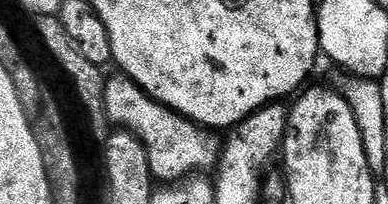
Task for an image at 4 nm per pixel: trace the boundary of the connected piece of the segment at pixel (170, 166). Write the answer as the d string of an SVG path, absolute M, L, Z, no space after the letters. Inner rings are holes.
M116 73L113 79L111 76L104 84L104 112L113 128L128 131L142 141L153 180L165 179L168 182L165 184L172 185L187 180L193 173L204 173L207 167L212 169L217 166L222 143L212 136L215 134L211 130L157 103L123 73Z

